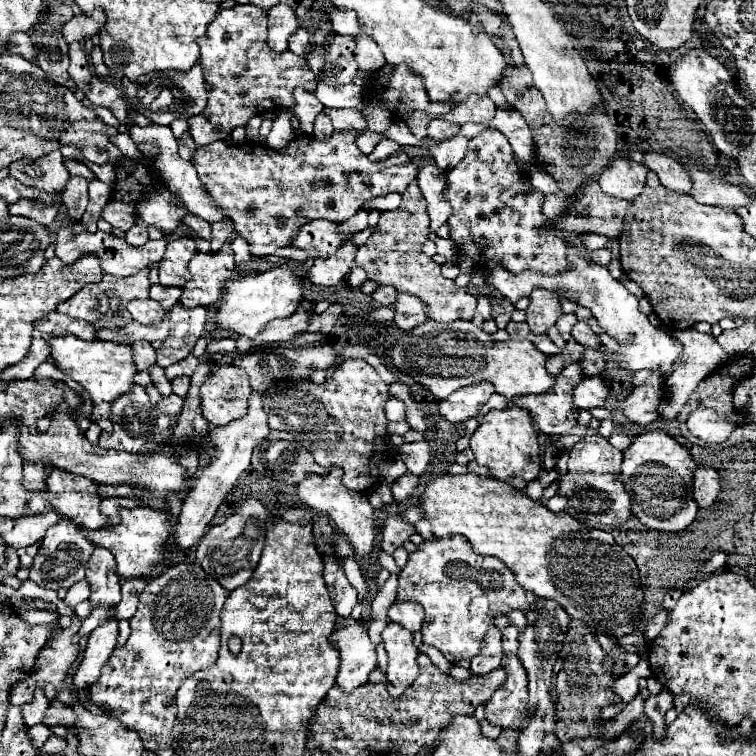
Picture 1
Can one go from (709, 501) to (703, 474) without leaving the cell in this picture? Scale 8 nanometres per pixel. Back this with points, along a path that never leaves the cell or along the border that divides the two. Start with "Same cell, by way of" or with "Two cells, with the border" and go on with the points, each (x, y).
Same cell, by way of (710, 487)

